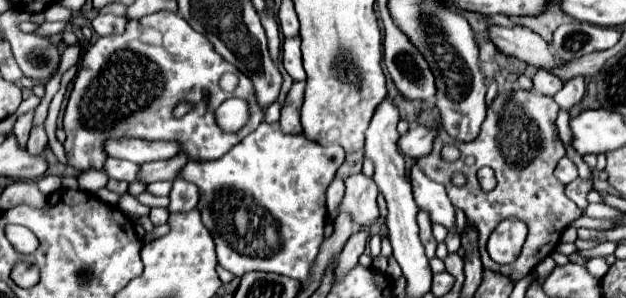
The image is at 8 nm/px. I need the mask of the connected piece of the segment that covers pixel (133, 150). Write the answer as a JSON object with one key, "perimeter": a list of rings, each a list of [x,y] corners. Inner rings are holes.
{"perimeter":[[[117,139],[107,141],[105,151],[109,157],[127,159],[137,165],[169,159],[181,151],[181,145],[175,141],[145,141],[145,139]]]}

